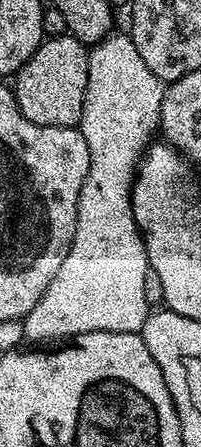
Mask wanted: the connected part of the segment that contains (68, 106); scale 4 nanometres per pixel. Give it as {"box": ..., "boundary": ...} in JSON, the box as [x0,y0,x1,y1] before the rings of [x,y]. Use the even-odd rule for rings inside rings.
{"box":[16,35,92,125],"boundary":[[[66,35],[46,40],[16,74],[17,94],[23,107],[35,119],[48,125],[73,125],[81,114],[92,66],[90,50],[84,49],[74,37]]]}

